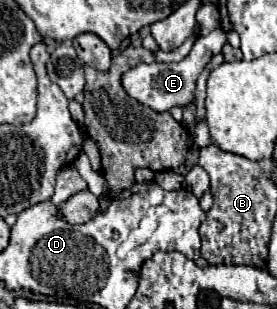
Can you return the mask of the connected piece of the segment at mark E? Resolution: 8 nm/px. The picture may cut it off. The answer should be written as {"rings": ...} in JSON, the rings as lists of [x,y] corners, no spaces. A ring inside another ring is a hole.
{"rings":[[[216,27],[210,35],[196,39],[190,55],[180,61],[180,63],[140,63],[134,69],[130,69],[124,77],[124,89],[128,91],[128,95],[132,95],[136,101],[152,107],[154,111],[168,111],[174,105],[188,105],[194,101],[194,89],[196,89],[196,79],[202,73],[202,69],[206,67],[206,63],[214,57],[214,53],[220,53],[222,47],[226,45],[226,31],[222,27]]]}

